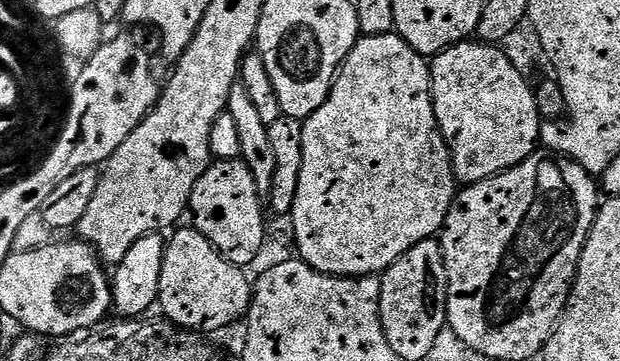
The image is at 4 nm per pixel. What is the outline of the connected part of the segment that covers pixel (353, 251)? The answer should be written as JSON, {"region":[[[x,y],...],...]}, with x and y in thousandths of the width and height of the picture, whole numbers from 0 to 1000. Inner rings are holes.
{"region":[[[640,91],[627,97],[587,97],[573,116],[573,130],[560,150],[560,166],[548,186],[534,241],[534,263],[498,327],[489,332],[485,368],[489,421],[485,424],[485,490],[479,501],[479,546],[466,598],[466,629],[474,643],[474,693],[481,715],[521,762],[544,762],[555,773],[577,773],[582,762],[616,765],[655,695],[679,668],[706,654],[727,562],[737,537],[734,474],[727,463],[727,418],[715,388],[705,346],[702,294],[695,277],[695,191],[690,166],[676,152]]]}

